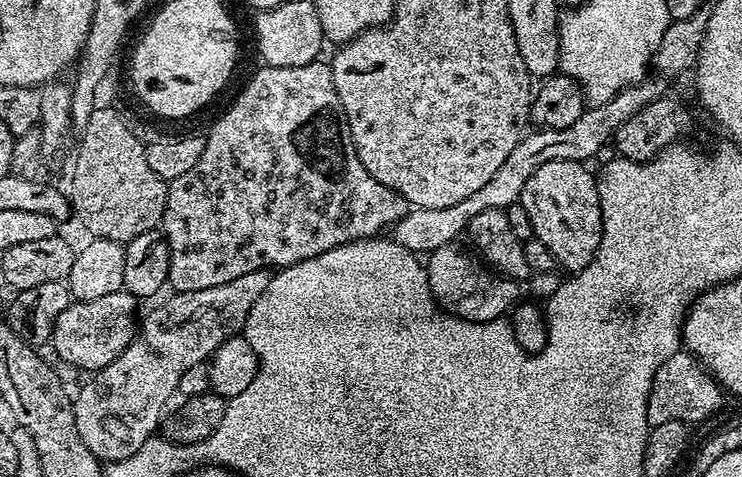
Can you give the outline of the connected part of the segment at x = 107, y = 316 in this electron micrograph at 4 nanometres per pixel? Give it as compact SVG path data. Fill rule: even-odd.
M126 291L106 294L102 298L82 300L69 304L52 331L50 348L53 348L68 364L85 368L88 374L95 374L101 368L110 366L132 345L138 335L138 316L136 320L137 297Z

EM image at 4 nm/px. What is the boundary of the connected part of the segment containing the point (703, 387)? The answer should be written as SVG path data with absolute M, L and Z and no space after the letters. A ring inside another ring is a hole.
M681 350L666 358L666 362L658 366L658 374L654 374L648 399L648 423L655 426L671 420L704 420L723 406L724 396L726 392L720 381L691 352Z

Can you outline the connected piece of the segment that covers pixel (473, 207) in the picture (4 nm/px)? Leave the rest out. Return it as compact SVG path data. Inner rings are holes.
M645 78L639 84L624 88L614 98L610 98L604 105L585 107L582 118L565 128L541 127L540 132L529 131L514 146L514 151L502 162L502 167L495 172L470 198L463 202L457 202L455 206L442 206L442 210L430 210L429 208L409 207L408 213L390 229L390 238L398 246L417 254L427 254L438 250L442 246L459 241L468 231L470 218L482 214L482 210L505 210L511 204L517 203L526 186L526 178L538 170L546 162L558 162L559 160L579 160L588 162L591 156L596 156L604 147L609 147L610 141L615 137L618 126L626 122L626 118L632 118L638 110L642 110L650 102L659 100L665 95L666 88L660 80Z

